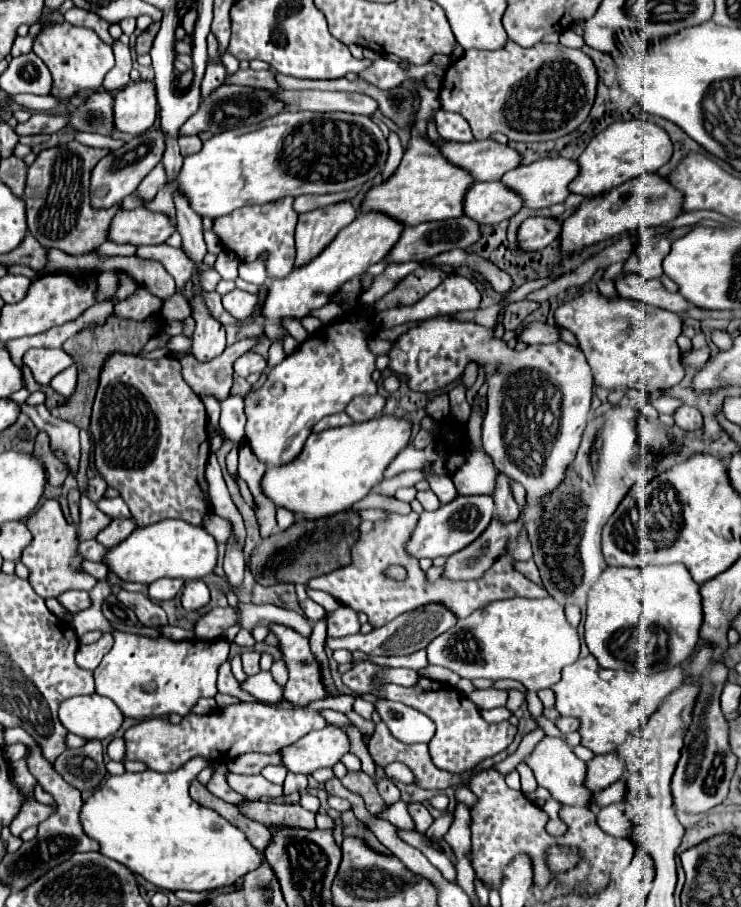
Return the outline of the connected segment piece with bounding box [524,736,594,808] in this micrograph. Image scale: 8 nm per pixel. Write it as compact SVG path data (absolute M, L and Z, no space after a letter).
M544 736L544 740L534 748L534 752L524 762L532 768L538 786L546 788L556 802L560 802L562 806L592 808L594 792L586 786L586 764L574 756L572 748L562 738Z

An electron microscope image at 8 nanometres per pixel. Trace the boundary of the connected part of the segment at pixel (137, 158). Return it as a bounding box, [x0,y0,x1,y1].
[90,128,166,208]

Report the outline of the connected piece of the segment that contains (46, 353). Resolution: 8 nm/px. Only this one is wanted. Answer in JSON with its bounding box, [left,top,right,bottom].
[24,348,72,384]

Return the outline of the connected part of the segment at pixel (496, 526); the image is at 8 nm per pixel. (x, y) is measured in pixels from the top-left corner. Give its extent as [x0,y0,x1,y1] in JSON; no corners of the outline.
[444,520,522,580]

